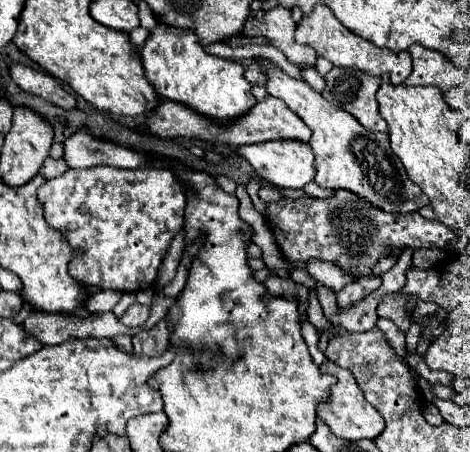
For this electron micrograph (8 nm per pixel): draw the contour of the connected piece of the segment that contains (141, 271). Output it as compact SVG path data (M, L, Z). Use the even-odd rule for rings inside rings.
M90 167L90 169L68 169L66 173L62 173L56 179L46 181L40 189L38 189L38 201L44 209L44 219L50 227L58 229L62 233L62 229L68 229L68 245L76 245L76 249L82 251L82 255L78 255L76 259L72 259L70 263L70 271L76 279L92 285L92 287L102 287L102 289L114 289L114 291L126 291L126 293L134 293L134 291L144 291L148 287L154 285L156 279L156 271L166 255L166 249L170 247L172 237L182 229L182 221L184 221L184 207L186 207L186 197L184 197L184 189L180 187L180 183L176 181L174 173L168 169L114 169L114 167Z

